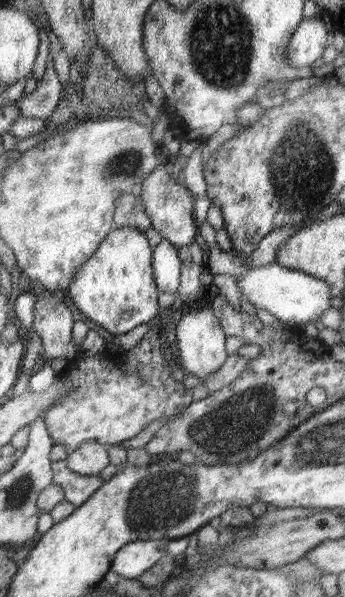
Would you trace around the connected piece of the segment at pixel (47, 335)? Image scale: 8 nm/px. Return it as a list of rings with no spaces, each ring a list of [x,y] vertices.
[[[43,293],[36,298],[32,328],[42,341],[47,360],[75,357],[75,345],[71,339],[73,315],[69,306],[63,305],[63,298],[58,294]]]

